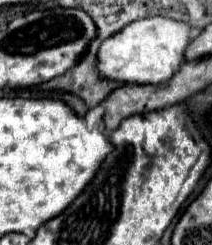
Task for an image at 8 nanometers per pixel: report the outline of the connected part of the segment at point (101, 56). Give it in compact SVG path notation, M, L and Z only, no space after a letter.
M164 16L136 20L118 34L106 38L98 48L96 72L100 78L120 84L162 84L170 80L184 62L184 50L190 42L190 26Z

